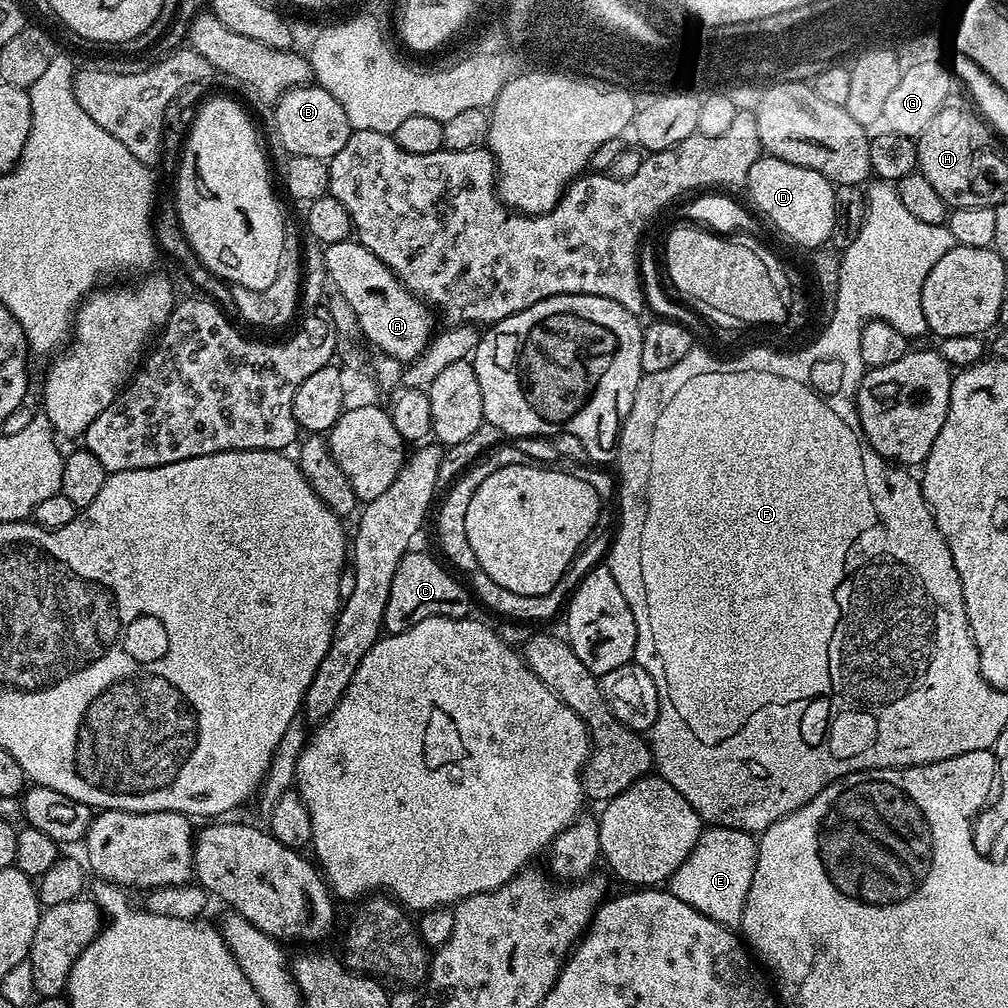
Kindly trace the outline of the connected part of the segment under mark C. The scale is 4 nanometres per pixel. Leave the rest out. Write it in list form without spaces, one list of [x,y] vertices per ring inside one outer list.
[[[416,551],[407,552],[402,562],[398,562],[398,570],[394,570],[394,580],[390,582],[390,596],[386,598],[384,611],[385,633],[405,632],[410,626],[435,616],[449,616],[455,620],[462,620],[469,615],[469,589],[465,585],[464,589],[455,580],[457,577],[439,559],[436,561],[434,557]]]

